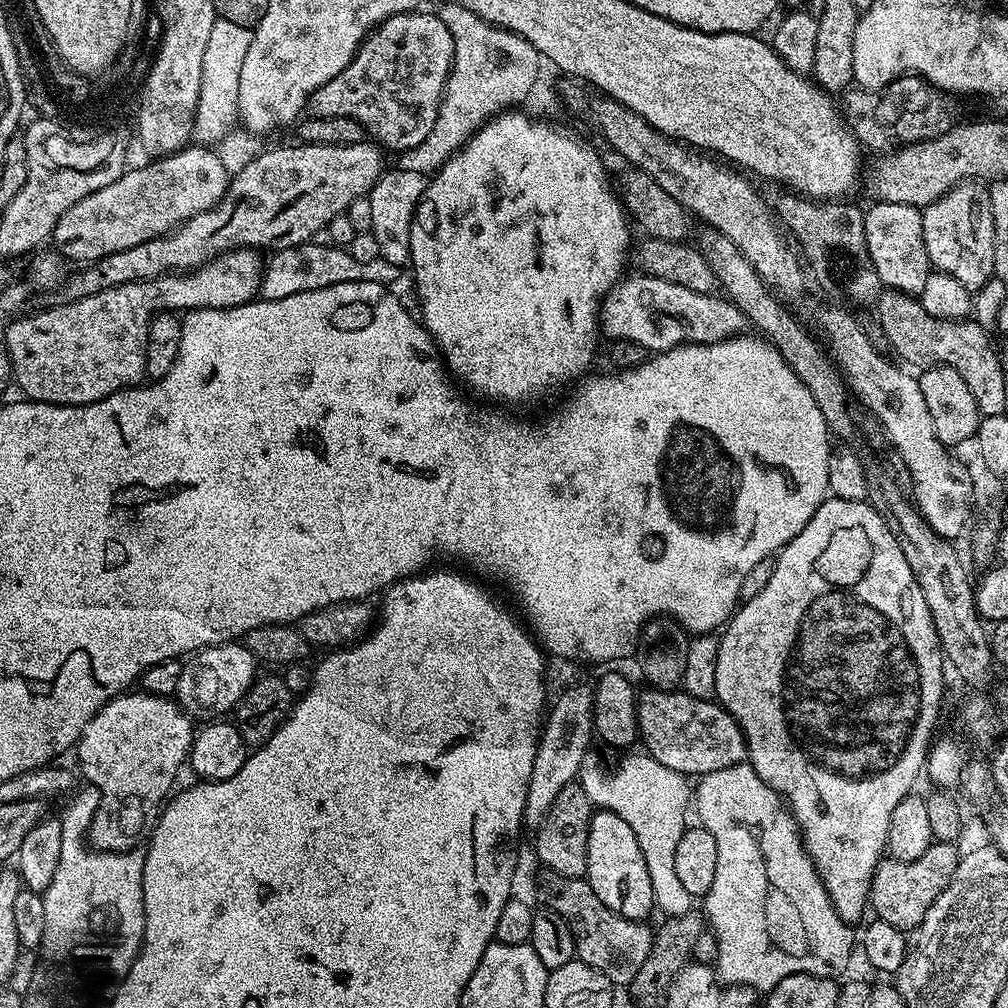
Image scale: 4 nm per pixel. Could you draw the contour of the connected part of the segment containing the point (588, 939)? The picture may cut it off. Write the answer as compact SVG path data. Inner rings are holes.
M545 871L543 875L540 885L536 888L537 894L540 895L539 903L566 918L566 926L570 926L570 934L574 938L576 959L606 974L606 978L610 978L614 986L628 985L650 954L653 929L644 928L648 926L639 920L627 920L614 914L614 910L610 910L610 906L606 906L606 902L602 902L602 898L594 894L587 879L560 876L549 871Z

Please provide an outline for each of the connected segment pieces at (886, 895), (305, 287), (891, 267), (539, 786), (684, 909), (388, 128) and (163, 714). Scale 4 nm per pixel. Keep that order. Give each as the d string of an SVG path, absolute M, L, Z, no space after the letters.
M932 843L930 850L922 854L922 858L914 858L914 862L902 862L891 858L881 859L872 875L872 885L868 891L870 908L875 919L890 922L890 926L901 930L917 928L926 918L930 906L950 886L950 878L954 878L954 870L958 870L958 862L962 855L956 844Z
M309 242L273 251L269 255L272 257L263 265L259 295L265 300L277 300L278 298L290 298L290 294L302 294L303 292L315 294L321 291L320 293L323 293L342 282L369 279L369 265L357 262L348 253L347 248L338 248L331 242L316 243L320 242Z
M876 202L873 205L864 212L866 250L870 250L870 262L874 262L874 270L878 270L881 285L919 297L928 276L934 271L926 254L926 238L922 238L923 211L905 204Z
M584 684L568 688L556 701L551 701L542 725L540 744L536 747L534 770L530 770L530 782L524 807L524 824L529 829L539 828L544 815L550 810L554 798L562 791L562 786L573 783L579 774L583 756L593 747L594 729L592 727L593 689Z
M626 754L619 760L628 764L628 784L632 784L632 820L626 821L626 826L634 830L634 838L638 838L638 846L642 846L642 858L646 858L646 870L650 870L654 905L664 911L665 917L691 912L694 897L682 886L674 870L674 850L678 850L678 841L686 827L684 815L690 812L689 777L670 770L670 766L662 766L662 762L647 754L643 760L629 760Z
M417 10L415 12L403 12L397 16L391 16L390 19L384 20L381 24L377 24L371 32L365 36L360 44L360 48L352 57L351 62L344 67L334 78L330 78L330 82L326 82L318 90L314 90L312 95L308 97L306 105L307 111L318 118L354 118L364 128L365 133L381 149L393 148L396 154L404 152L407 148L418 146L426 138L426 134L430 134L430 130L434 126L434 118L438 118L440 113L440 99L444 96L444 87L448 81L448 71L452 68L452 59L454 58L454 38L450 36L450 30L446 30L446 22L440 20L439 15L432 16L425 10Z
M129 690L119 696L115 696L108 704L104 704L98 710L98 714L94 714L90 718L90 722L84 727L84 733L80 735L78 743L75 745L76 760L80 763L79 775L84 775L89 785L96 788L100 792L100 805L92 819L92 825L88 828L88 837L91 844L102 851L108 852L126 852L137 847L136 844L140 840L140 835L145 832L149 826L155 825L161 811L162 805L169 799L170 793L173 791L172 783L176 780L176 775L180 772L180 767L185 767L186 761L189 759L192 750L192 738L194 735L193 717L189 716L175 699L167 696L152 696L143 690Z

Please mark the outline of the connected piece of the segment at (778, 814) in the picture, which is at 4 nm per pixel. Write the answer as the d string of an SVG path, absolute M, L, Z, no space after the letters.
M748 762L735 764L726 770L714 770L710 774L699 777L697 784L700 785L697 788L695 785L694 788L694 812L700 815L699 823L706 830L710 830L710 834L714 834L714 842L718 845L718 867L710 890L702 898L702 904L704 904L702 912L706 917L706 924L710 932L712 928L713 934L716 935L716 964L714 963L714 968L719 979L728 986L740 985L755 989L757 993L767 994L774 986L778 986L778 982L782 982L782 978L794 974L839 977L839 972L852 960L854 932L852 936L851 930L848 929L851 928L849 921L842 919L838 910L834 910L832 900L828 897L828 891L824 888L823 881L820 880L820 873L816 871L814 862L804 848L804 841L800 835L800 825L796 823L795 816L792 815L780 793L774 791L766 782L762 782L762 778L758 778L758 774Z

